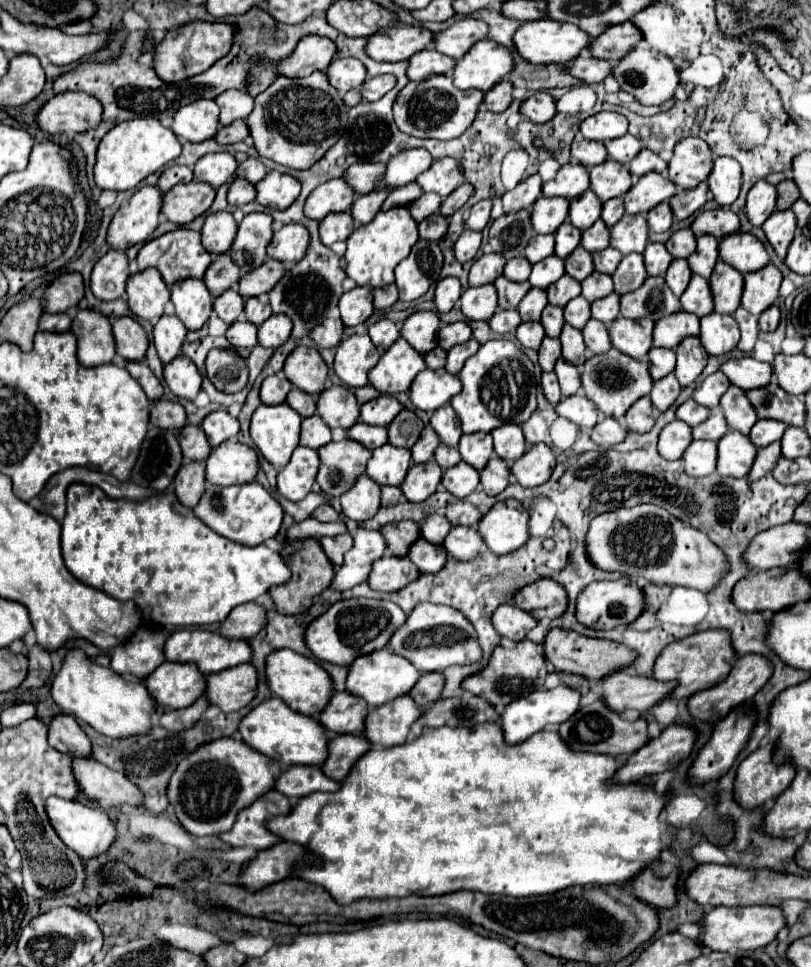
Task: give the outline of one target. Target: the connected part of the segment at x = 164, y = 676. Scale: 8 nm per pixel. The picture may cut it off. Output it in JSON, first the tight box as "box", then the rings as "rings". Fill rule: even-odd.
{"box":[145,662,205,708],"rings":[[[165,662],[145,680],[145,686],[157,700],[159,708],[185,708],[203,696],[205,674],[191,662]]]}

